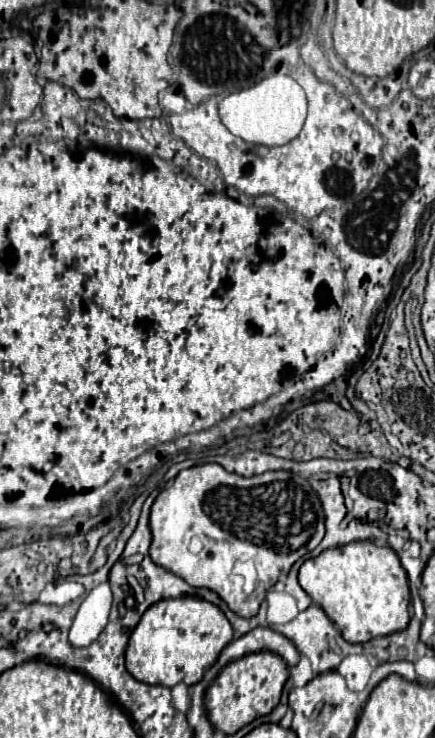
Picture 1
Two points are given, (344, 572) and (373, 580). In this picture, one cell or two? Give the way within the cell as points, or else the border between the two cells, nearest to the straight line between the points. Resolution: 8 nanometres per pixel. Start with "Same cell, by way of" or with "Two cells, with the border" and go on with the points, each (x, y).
Same cell, by way of (358, 575)

